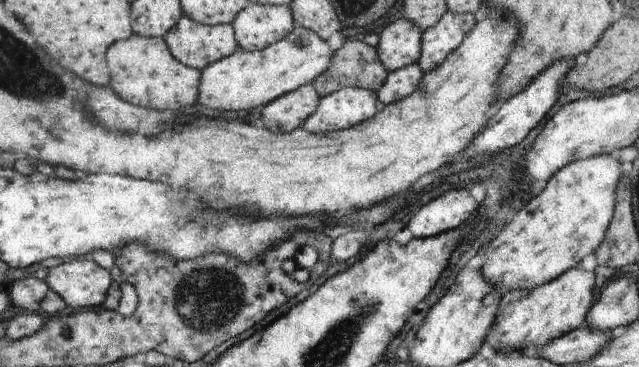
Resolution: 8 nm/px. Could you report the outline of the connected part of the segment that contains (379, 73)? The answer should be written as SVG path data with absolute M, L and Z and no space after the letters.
M349 41L344 42L340 50L336 50L330 60L328 70L318 76L312 84L320 98L326 97L342 87L361 87L377 94L385 84L388 73L378 58L376 48L372 48L364 42Z

